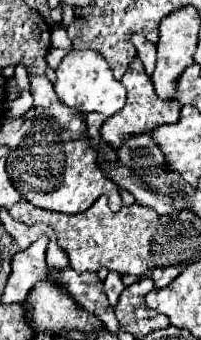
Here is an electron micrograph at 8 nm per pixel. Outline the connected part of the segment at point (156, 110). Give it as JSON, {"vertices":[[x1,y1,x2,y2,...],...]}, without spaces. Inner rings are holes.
{"vertices":[[136,57,128,71,124,73,122,77,122,85,126,87,126,95,128,95,128,101,124,105,122,111,118,111,118,115,112,115,110,119,106,119,106,123,102,125,102,139,106,143,110,143,112,149,118,149,126,137,130,135,142,135,142,133,150,133,152,129,160,127,160,125,166,125,166,123,176,123,180,119,180,109,182,105,176,101,176,99,170,99,170,101,164,101,160,99,156,93,154,93,154,87,152,87,152,81,150,77,144,73,144,67,140,63,140,59]]}

